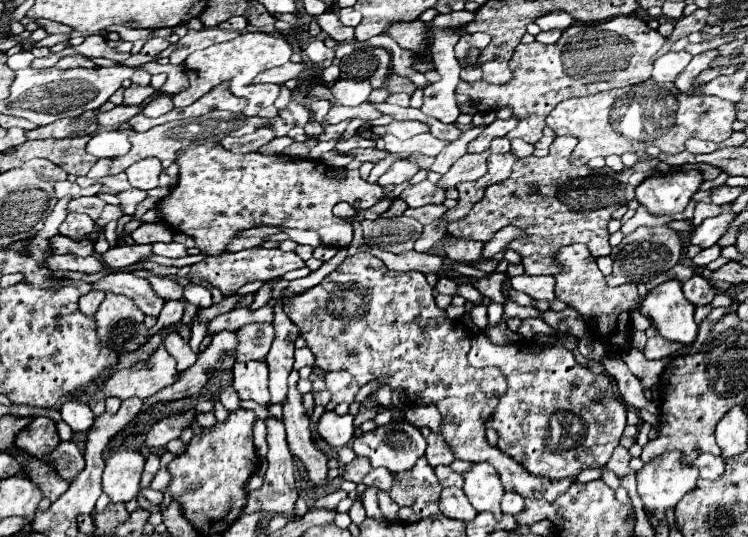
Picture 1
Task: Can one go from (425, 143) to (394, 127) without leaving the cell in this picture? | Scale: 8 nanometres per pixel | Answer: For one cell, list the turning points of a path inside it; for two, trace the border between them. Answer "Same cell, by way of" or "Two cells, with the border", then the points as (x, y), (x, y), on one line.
Two cells, with the border (392, 135), (395, 135), (399, 140), (406, 140), (410, 137), (419, 135), (420, 133), (429, 132)

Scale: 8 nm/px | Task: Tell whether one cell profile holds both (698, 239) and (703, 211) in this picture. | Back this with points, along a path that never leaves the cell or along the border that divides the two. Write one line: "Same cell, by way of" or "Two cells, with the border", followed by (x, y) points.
Two cells, with the border (696, 227), (699, 227), (704, 222), (704, 219), (709, 219), (710, 217), (715, 217), (717, 214), (719, 214), (721, 206)

